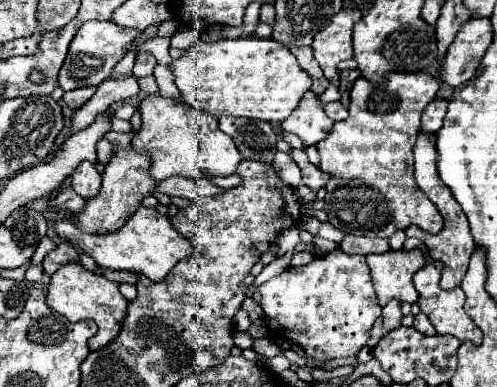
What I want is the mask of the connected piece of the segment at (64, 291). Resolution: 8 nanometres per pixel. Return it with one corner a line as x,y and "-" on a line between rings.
66,264
58,272
54,272
46,294
46,304
58,314
66,316
70,322
80,322
80,320
96,322
98,332
88,342
90,350
100,350
120,334
122,320
128,308
128,300
120,294
116,282
110,282
100,274
92,274
90,270
84,270
80,264

